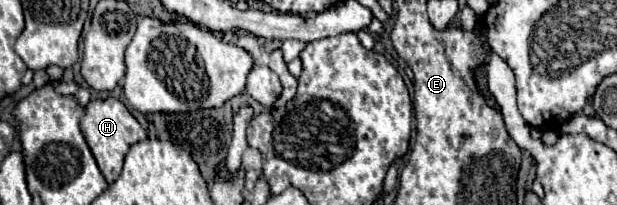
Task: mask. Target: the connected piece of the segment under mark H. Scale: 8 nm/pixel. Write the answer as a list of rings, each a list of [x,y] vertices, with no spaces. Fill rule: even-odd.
[[[106,98],[106,100],[90,100],[90,104],[86,106],[86,114],[80,120],[80,128],[82,134],[98,162],[100,172],[104,174],[106,182],[112,184],[120,172],[122,172],[122,164],[124,164],[124,156],[128,152],[128,148],[136,142],[146,140],[147,133],[144,128],[138,124],[138,120],[130,114],[130,110],[116,98]]]

